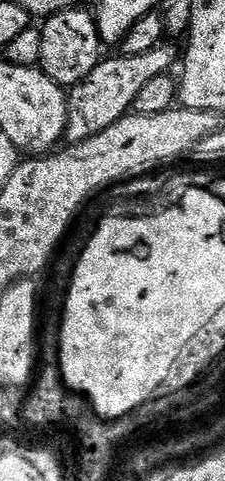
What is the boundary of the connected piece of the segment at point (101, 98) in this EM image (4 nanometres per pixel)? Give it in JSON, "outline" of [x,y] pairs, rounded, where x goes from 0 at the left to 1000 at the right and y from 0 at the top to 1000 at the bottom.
{"outline":[[[733,85],[698,102],[662,102],[662,110],[609,110],[604,114],[516,110],[498,123],[476,123],[476,119],[444,121],[440,133],[413,143],[413,152],[396,152],[396,160],[378,160],[378,168],[360,168],[338,181],[311,183],[298,202],[293,295],[316,301],[360,297],[431,277],[484,268],[484,260],[520,260],[520,252],[538,252],[596,225],[609,193],[627,193],[627,185],[662,168],[680,168],[689,160],[747,154],[764,146],[756,139],[773,131],[782,137],[800,114],[800,100],[756,98],[756,87]]]}

